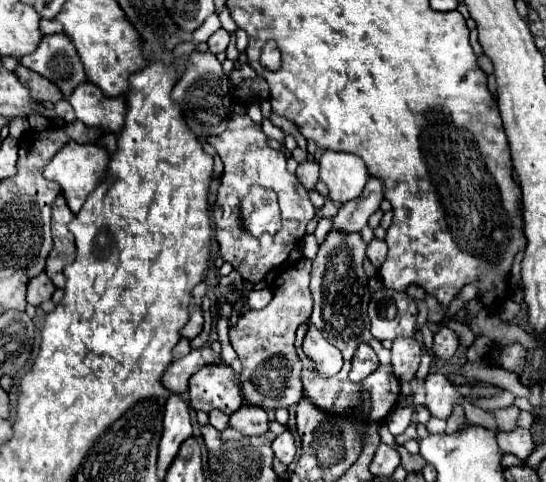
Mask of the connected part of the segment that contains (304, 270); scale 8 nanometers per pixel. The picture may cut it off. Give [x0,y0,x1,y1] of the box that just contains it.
[229,259,313,409]

